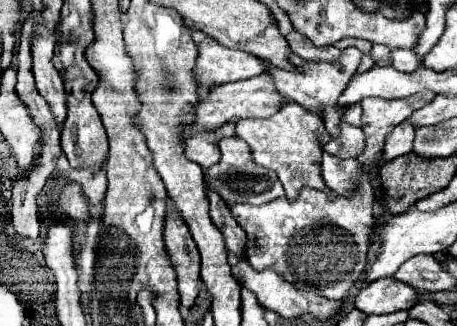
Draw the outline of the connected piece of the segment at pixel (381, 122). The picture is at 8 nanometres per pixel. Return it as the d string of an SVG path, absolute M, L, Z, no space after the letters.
M420 91L402 101L372 101L376 97L362 99L362 131L366 133L366 149L356 157L360 163L376 161L380 157L380 149L384 145L384 137L402 121L406 121L416 109L428 105L436 97L434 91Z

